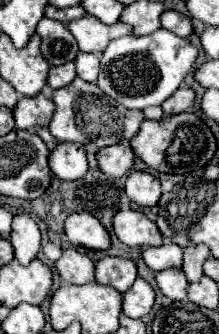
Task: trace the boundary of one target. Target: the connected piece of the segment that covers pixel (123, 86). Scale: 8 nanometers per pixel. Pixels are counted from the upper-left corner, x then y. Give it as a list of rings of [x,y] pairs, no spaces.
[[[160,30],[152,36],[122,36],[112,40],[104,54],[100,54],[102,66],[98,82],[102,92],[124,104],[126,108],[146,108],[146,106],[160,106],[168,96],[172,96],[184,82],[186,74],[192,70],[198,50],[184,38]]]

